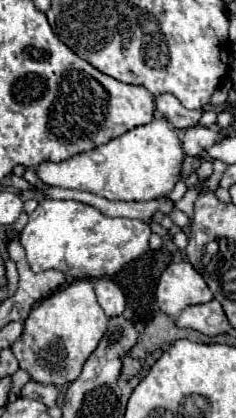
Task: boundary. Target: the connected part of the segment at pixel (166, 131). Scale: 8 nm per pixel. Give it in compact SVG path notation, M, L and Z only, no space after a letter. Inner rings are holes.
M154 119L66 161L40 163L36 173L46 185L88 191L108 201L150 201L174 189L182 173L182 161L184 151L176 129L166 119Z

